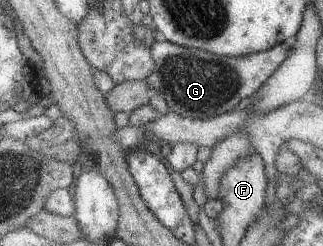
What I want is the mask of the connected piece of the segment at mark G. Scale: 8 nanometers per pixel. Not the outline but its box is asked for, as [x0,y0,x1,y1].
[145,38,289,120]

